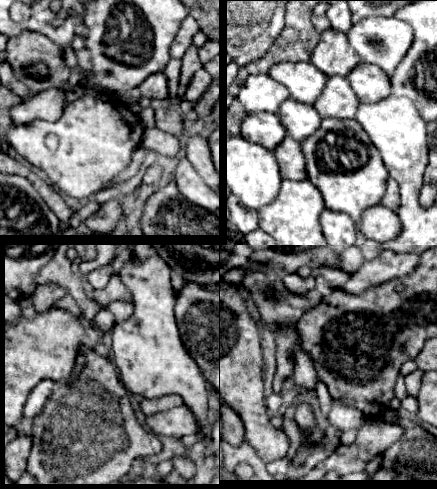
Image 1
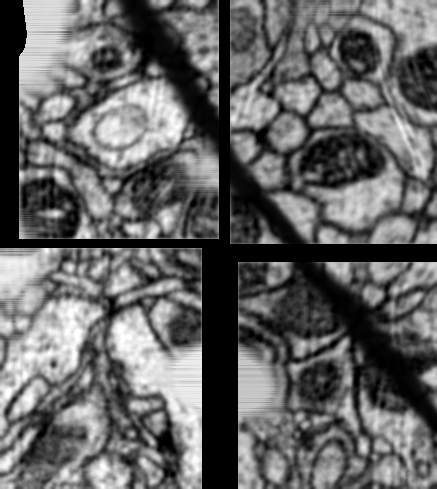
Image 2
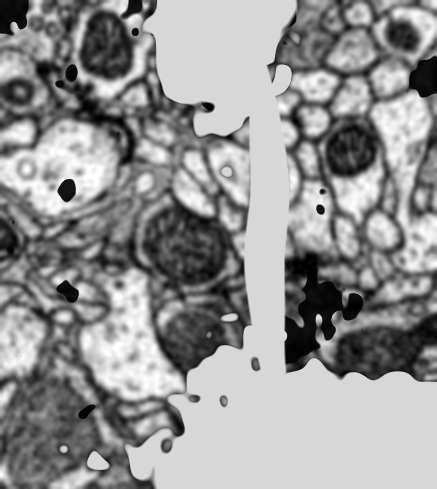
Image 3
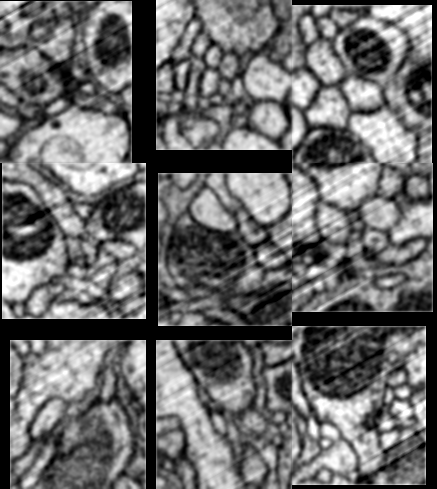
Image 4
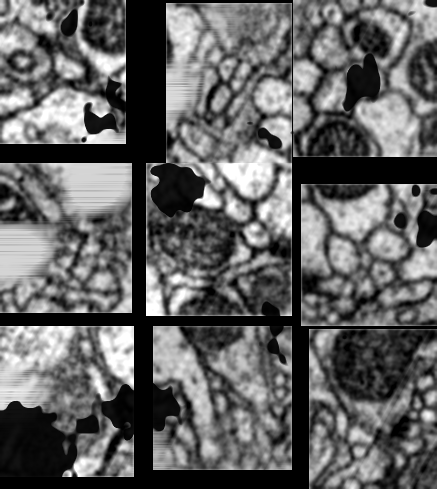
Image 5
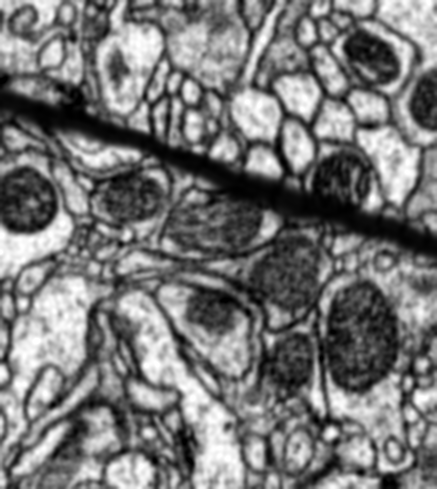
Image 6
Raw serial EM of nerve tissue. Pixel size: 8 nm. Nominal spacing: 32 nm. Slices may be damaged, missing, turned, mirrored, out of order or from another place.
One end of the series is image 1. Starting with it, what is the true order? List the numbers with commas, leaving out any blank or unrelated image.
1, 3, 5, 4, 2, 6

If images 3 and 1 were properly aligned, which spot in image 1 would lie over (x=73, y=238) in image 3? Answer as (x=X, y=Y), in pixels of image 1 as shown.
(x=100, y=224)

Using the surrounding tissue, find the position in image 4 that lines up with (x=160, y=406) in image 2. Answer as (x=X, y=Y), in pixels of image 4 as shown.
(x=174, y=426)

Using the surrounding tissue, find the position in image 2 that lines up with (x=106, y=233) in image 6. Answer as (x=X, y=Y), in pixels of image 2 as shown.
(x=132, y=234)

